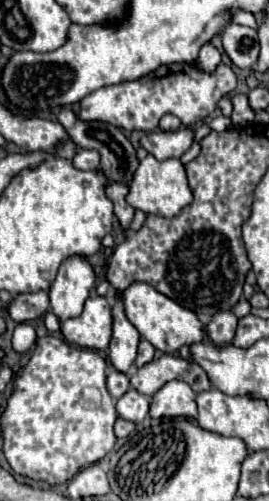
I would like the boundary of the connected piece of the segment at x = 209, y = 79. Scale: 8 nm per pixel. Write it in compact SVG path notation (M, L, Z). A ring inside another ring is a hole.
M182 65L182 71L176 71L176 73L166 73L162 77L152 77L152 75L146 75L146 77L140 77L136 81L124 81L124 83L118 83L118 85L110 85L110 87L102 87L98 91L92 91L88 97L82 99L80 103L80 111L78 111L78 119L80 121L102 121L102 123L110 123L118 129L126 129L126 131L154 131L158 129L158 121L166 115L166 113L172 113L176 115L184 125L196 125L200 123L202 119L206 119L214 109L216 109L216 103L222 95L228 95L232 89L236 87L236 75L234 71L228 67L228 65L220 65L216 69L216 73L208 75L204 71L200 71L198 67L194 65Z

